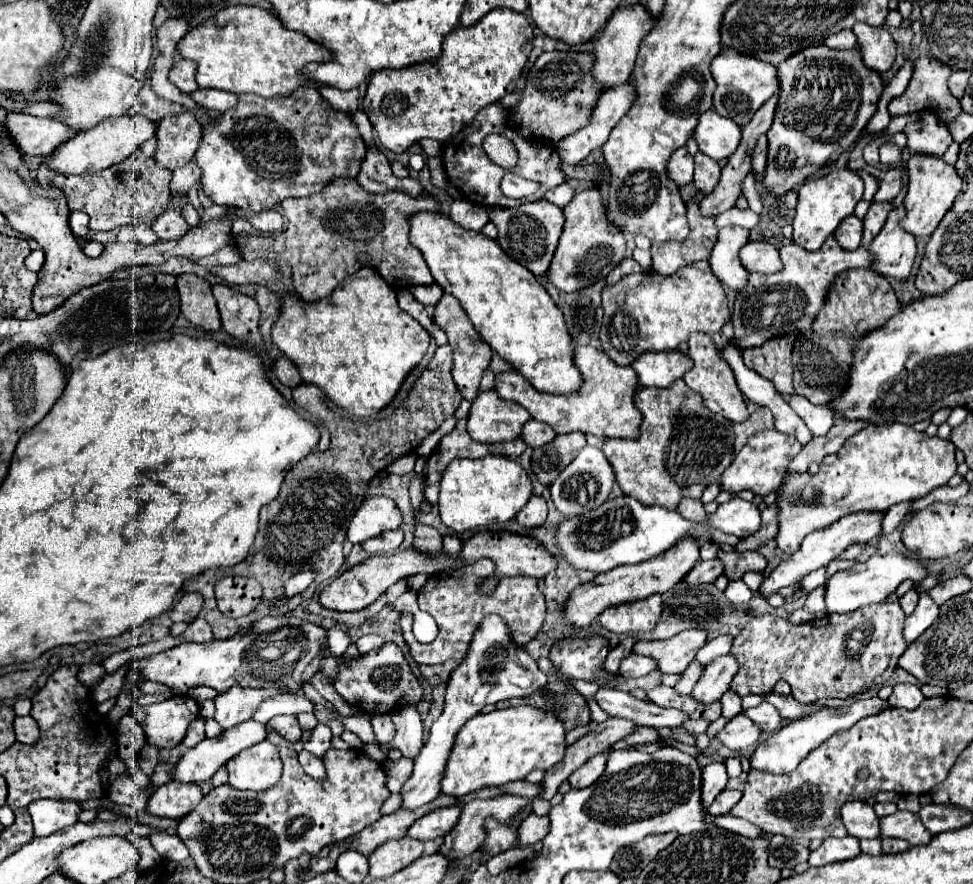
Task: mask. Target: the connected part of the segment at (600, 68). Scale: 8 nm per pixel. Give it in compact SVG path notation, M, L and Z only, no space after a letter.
M641 5L619 7L613 13L613 17L605 25L603 33L599 35L599 39L595 39L595 49L593 49L595 63L593 63L591 75L595 77L597 83L601 83L603 91L609 91L611 87L619 87L629 79L633 65L635 65L639 43L653 29L653 25L655 25L655 21L649 17L649 13Z

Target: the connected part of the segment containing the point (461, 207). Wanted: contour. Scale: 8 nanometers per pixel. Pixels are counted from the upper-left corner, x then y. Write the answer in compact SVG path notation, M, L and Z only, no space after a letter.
M467 199L453 201L449 217L455 225L459 225L463 229L471 229L471 231L481 231L489 221L487 209L479 207L477 203L471 203Z

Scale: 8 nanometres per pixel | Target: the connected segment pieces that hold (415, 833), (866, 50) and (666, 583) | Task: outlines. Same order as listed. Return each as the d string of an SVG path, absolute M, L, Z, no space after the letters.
M443 807L443 809L435 809L427 815L423 815L421 819L417 819L409 829L407 829L407 837L413 839L435 839L435 837L445 837L457 823L461 813L461 807Z
M855 23L853 33L857 35L863 63L877 71L879 75L885 75L897 55L897 47L893 37L885 27L871 27L867 23Z
M687 537L687 539L683 539L683 543L675 543L675 547L671 547L671 551L665 551L663 555L657 555L655 559L647 559L647 563L623 565L623 567L615 567L607 573L599 573L593 581L579 585L571 593L569 601L565 603L563 617L579 627L589 627L599 617L599 613L607 607L621 605L627 601L637 601L637 599L649 597L653 593L669 591L687 575L687 571L691 571L691 567L695 567L695 563L699 561L699 547L701 545L697 539Z

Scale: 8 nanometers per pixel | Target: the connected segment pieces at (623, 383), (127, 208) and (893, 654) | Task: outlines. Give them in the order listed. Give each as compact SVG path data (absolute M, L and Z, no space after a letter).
M575 347L575 365L579 367L585 383L577 393L569 395L551 395L539 393L525 381L517 371L501 373L495 379L495 391L505 401L515 401L523 405L533 419L547 423L557 433L591 433L603 439L639 439L641 431L641 413L635 407L635 393L639 391L639 377L633 367L615 365L603 351L595 347Z
M153 137L145 141L141 147L137 147L133 155L127 157L125 161L97 173L87 173L87 175L59 175L51 171L49 155L47 155L43 157L41 167L37 171L37 181L43 187L55 185L63 189L69 209L85 211L91 219L93 231L117 229L121 225L127 225L131 217L141 217L151 223L157 215L161 215L161 209L167 205L167 199L171 195L171 189L169 189L171 171L167 171L163 165L157 163L155 149L157 149L157 139Z
M897 601L861 607L859 611L855 611L855 615L831 613L823 619L801 625L795 625L789 619L775 615L753 617L733 641L731 653L739 661L739 673L733 677L731 691L735 691L741 697L749 693L771 693L773 685L783 679L791 685L793 697L803 705L811 705L817 703L819 699L831 699L831 697L849 699L857 693L863 693L871 687L885 683L891 677L899 657L907 649L907 641L903 639L903 623L905 623L905 613L901 611L901 605Z

